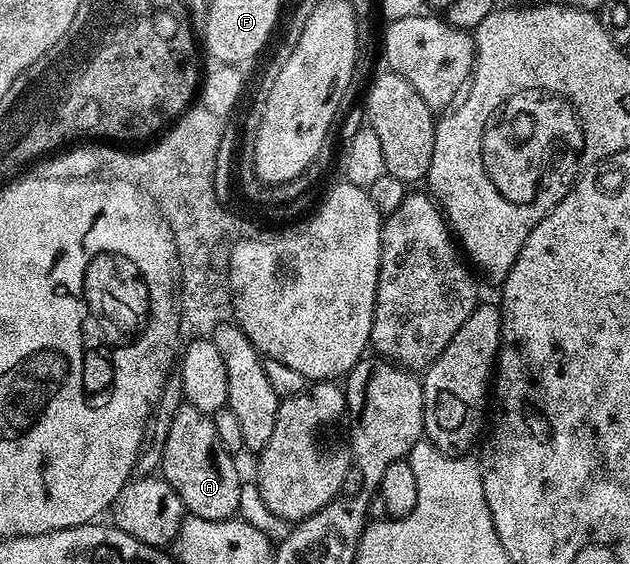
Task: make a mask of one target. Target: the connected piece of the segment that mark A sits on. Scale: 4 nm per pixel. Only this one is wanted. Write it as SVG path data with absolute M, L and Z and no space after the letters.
M187 405L181 407L181 411L172 419L168 440L162 443L163 478L167 479L178 497L182 497L184 510L189 516L205 518L210 522L235 520L240 509L240 471L234 464L228 463L227 454L220 452L215 422L198 409Z

